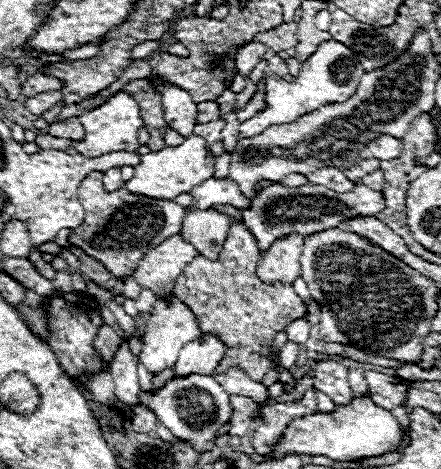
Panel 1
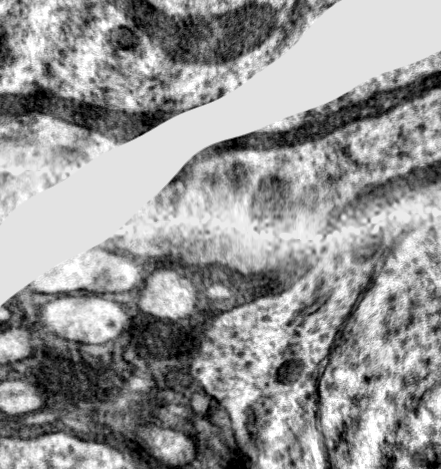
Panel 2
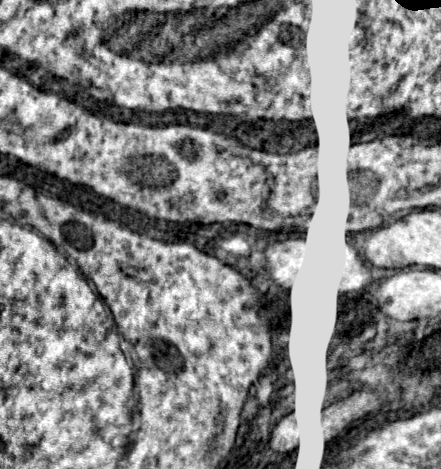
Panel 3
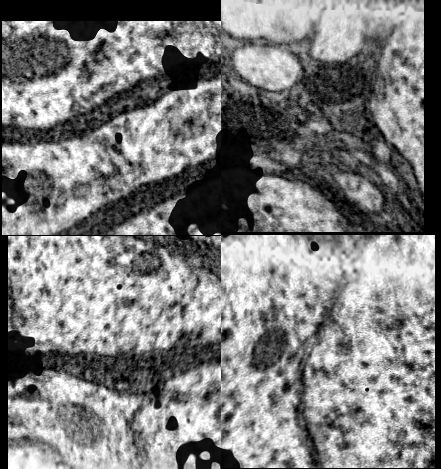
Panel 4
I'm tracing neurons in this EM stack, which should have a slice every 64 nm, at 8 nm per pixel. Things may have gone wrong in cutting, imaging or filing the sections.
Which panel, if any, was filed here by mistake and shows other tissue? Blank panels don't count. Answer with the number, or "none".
1

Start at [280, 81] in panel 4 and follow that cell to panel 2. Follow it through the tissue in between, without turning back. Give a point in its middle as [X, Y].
[87, 319]

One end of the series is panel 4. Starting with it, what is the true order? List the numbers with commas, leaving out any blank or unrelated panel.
4, 2, 3

